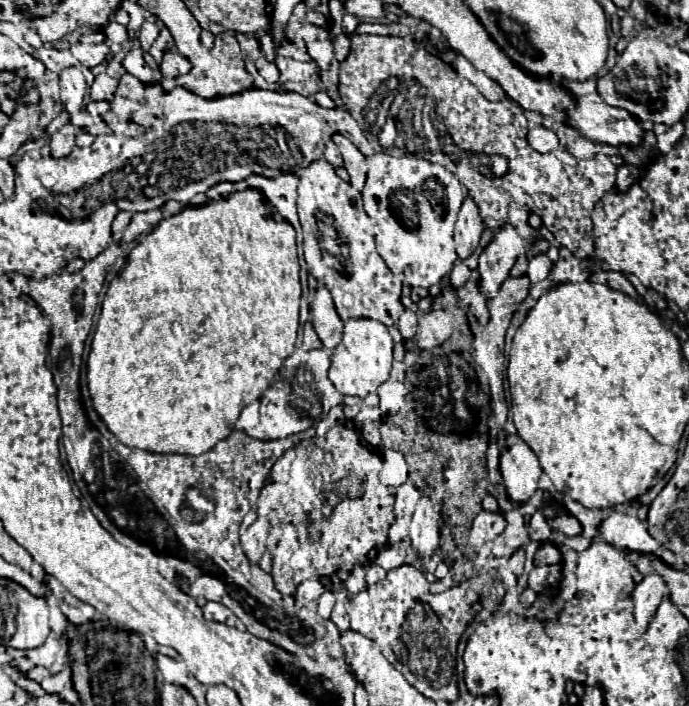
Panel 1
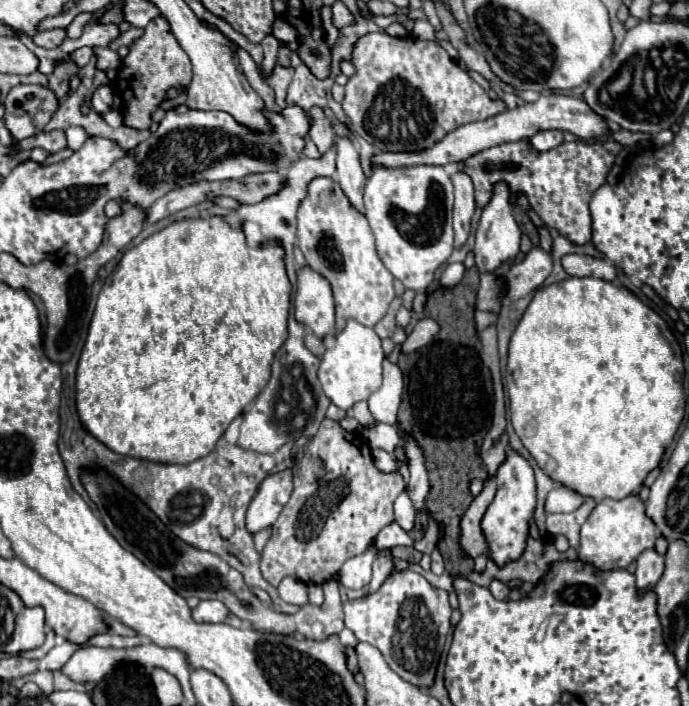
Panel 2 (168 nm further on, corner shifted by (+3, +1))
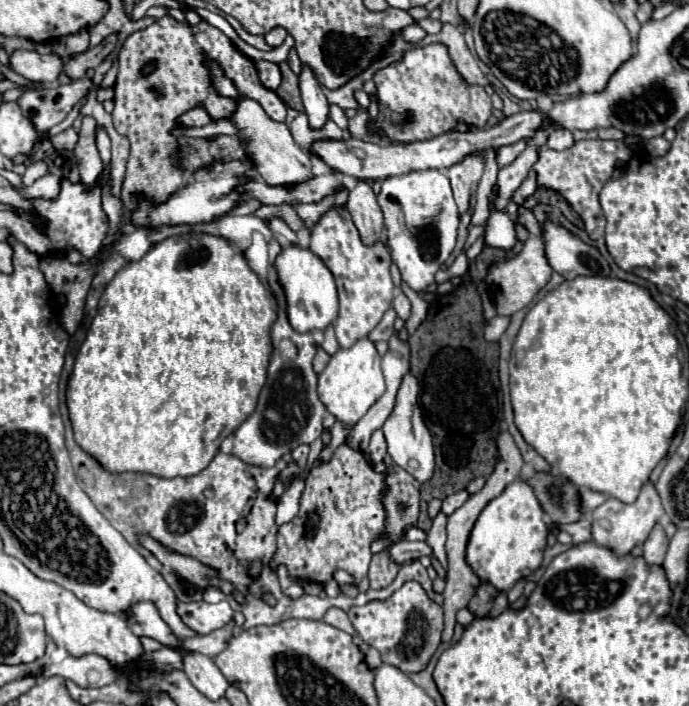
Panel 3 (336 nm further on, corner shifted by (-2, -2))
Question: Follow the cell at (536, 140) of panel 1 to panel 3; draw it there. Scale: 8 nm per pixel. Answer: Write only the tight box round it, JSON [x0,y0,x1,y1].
[546,129,574,151]

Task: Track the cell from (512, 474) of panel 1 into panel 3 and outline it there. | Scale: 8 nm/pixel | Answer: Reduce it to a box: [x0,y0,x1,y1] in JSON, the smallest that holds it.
[466,479,548,591]

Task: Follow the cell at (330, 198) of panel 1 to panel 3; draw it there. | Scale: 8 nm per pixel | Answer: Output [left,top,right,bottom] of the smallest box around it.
[310,209,392,349]

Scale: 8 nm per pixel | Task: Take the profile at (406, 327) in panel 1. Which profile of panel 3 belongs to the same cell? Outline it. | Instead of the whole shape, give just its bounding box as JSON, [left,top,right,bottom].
[392,291,410,321]

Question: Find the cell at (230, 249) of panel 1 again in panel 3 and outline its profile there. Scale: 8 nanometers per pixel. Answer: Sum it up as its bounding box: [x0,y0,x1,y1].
[66,235,276,479]

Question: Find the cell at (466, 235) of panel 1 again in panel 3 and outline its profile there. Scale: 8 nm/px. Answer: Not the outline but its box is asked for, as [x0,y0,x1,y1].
[448,153,484,213]

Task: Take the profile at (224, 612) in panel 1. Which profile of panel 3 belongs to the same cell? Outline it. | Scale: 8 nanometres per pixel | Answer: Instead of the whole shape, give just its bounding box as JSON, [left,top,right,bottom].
[178,601,234,635]

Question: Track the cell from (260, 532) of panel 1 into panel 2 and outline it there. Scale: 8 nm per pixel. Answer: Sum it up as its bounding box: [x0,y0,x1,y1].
[245,470,293,534]

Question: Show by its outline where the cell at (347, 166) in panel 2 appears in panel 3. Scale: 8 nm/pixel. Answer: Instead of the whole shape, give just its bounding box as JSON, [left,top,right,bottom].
[346,181,384,245]

